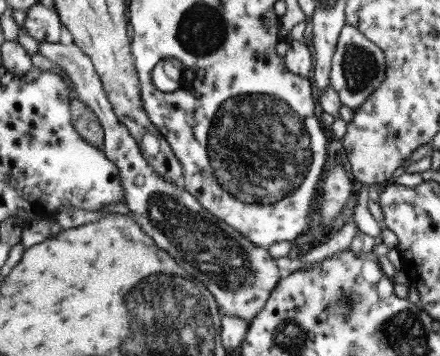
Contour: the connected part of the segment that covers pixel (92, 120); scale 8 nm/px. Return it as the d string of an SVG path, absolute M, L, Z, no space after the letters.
M80 99L71 102L73 123L77 131L94 146L101 147L105 143L105 128L98 115Z

